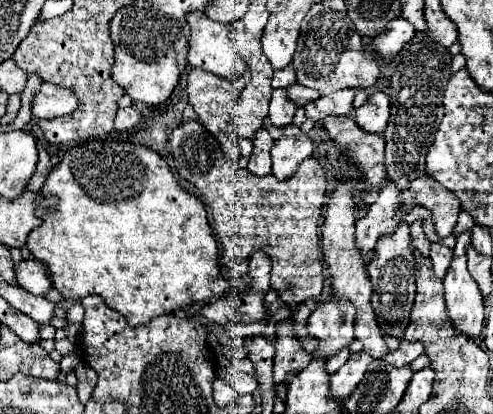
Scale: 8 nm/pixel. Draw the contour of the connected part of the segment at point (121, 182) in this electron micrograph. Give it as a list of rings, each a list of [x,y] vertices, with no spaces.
[[[89,139],[73,149],[69,149],[63,157],[63,161],[47,175],[45,179],[45,185],[43,185],[43,191],[45,195],[57,195],[59,197],[59,205],[53,209],[53,211],[45,211],[43,215],[43,225],[39,225],[37,229],[31,231],[29,235],[29,241],[27,241],[27,247],[31,249],[33,257],[43,261],[47,267],[49,267],[49,273],[51,273],[51,281],[53,281],[53,287],[65,297],[65,299],[83,299],[85,295],[101,295],[107,303],[107,307],[119,311],[127,323],[131,327],[137,327],[137,325],[145,325],[149,323],[153,317],[159,317],[159,315],[167,315],[167,313],[173,313],[193,301],[209,301],[213,299],[217,293],[217,283],[219,283],[219,289],[223,291],[223,295],[227,293],[241,293],[249,287],[249,275],[243,275],[235,281],[229,281],[221,275],[221,269],[219,269],[219,263],[217,263],[217,257],[215,257],[215,239],[211,235],[211,227],[207,223],[207,215],[205,215],[205,207],[203,203],[189,191],[185,189],[177,179],[175,175],[171,173],[169,165],[165,163],[165,159],[161,155],[157,155],[155,151],[147,149],[147,147],[141,147],[141,145],[133,145],[133,143],[127,143],[127,141],[119,141],[119,139]]]

